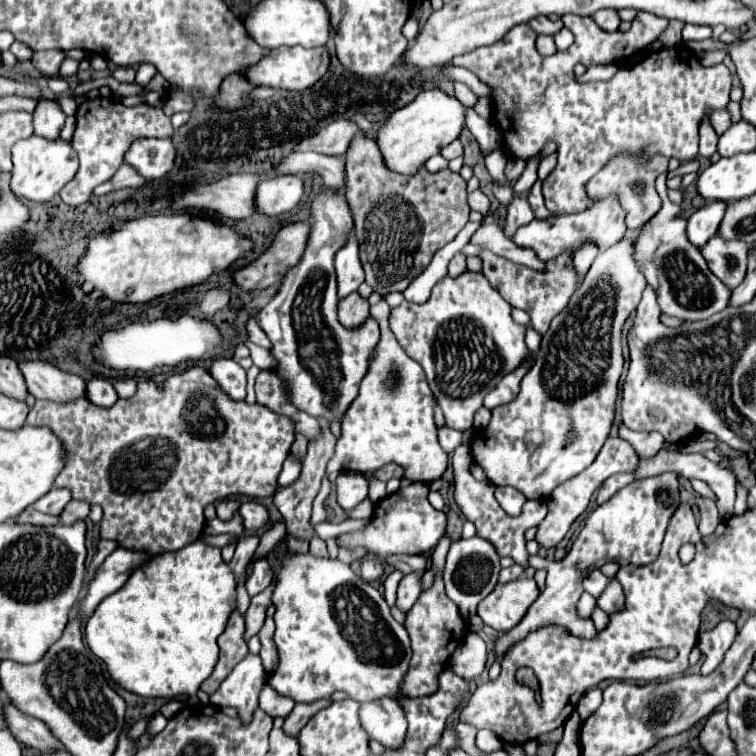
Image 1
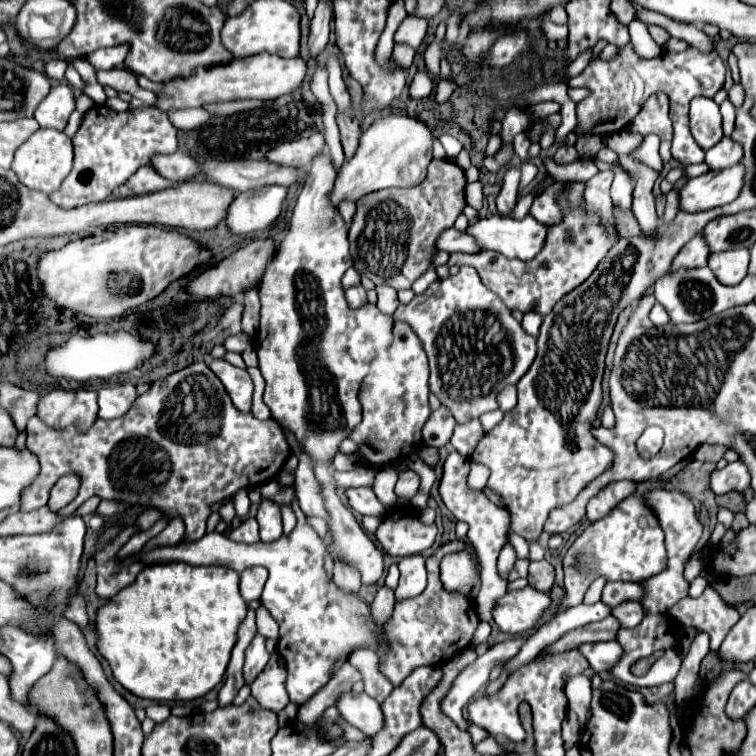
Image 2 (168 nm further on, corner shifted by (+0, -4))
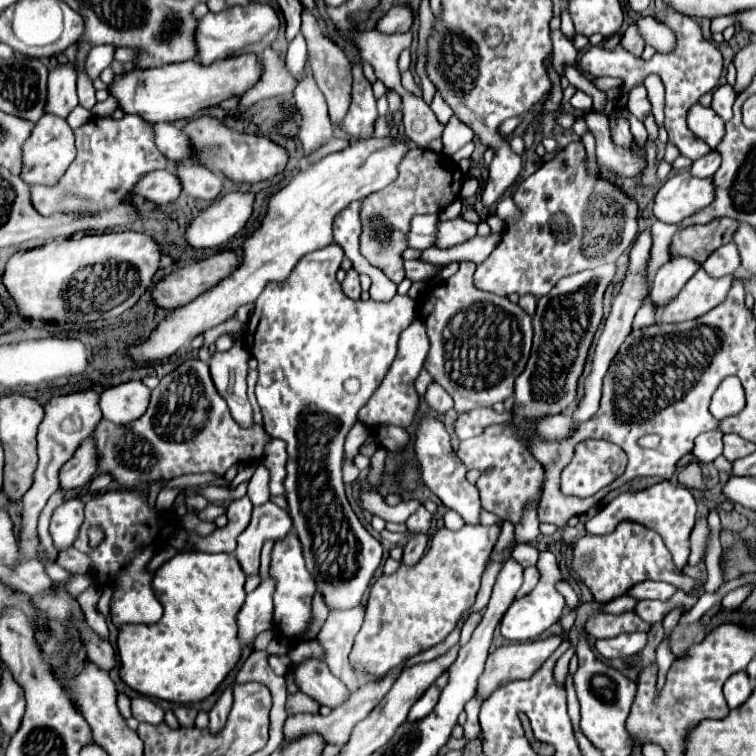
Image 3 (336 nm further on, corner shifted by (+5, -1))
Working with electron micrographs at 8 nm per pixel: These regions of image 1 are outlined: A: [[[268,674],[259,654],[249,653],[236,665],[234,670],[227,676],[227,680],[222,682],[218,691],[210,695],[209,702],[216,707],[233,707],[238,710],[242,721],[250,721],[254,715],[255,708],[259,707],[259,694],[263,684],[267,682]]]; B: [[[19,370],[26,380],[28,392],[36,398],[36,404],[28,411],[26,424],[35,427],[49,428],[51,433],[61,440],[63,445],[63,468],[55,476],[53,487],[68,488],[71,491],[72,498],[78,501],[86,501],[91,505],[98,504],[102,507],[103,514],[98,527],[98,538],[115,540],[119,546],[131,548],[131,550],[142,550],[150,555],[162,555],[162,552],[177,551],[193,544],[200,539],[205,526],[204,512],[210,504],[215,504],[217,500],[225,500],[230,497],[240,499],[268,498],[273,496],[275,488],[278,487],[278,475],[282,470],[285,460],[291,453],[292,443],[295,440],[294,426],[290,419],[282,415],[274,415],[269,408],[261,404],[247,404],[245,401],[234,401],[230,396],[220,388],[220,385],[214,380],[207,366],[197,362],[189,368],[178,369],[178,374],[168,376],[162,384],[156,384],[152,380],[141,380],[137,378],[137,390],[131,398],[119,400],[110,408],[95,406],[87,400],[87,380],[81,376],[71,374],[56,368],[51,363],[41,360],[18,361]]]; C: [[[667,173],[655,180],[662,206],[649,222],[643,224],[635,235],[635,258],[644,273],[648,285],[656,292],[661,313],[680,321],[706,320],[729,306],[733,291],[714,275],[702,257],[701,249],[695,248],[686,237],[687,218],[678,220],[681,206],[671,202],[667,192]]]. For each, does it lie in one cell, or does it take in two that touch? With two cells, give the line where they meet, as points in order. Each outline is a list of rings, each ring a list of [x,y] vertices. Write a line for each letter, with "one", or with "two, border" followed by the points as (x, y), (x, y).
A: one
B: two, border (85, 398), (76, 398), (63, 403), (47, 399), (38, 399), (36, 401)
C: one

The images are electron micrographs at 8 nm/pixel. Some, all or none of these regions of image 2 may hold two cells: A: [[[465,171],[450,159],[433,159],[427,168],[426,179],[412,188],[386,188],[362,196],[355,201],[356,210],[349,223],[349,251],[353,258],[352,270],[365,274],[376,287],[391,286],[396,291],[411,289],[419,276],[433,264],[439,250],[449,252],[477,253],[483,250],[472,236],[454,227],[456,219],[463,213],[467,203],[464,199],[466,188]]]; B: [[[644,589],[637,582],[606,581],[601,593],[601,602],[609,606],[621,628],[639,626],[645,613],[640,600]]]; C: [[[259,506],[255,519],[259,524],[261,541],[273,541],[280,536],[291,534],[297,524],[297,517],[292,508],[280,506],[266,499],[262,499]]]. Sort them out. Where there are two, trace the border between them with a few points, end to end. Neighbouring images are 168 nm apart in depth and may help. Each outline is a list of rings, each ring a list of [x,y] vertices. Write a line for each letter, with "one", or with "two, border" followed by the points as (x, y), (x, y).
A: two, border (453, 227), (448, 227), (436, 241), (436, 246), (439, 249)
B: two, border (639, 601), (626, 599), (614, 605), (611, 609)
C: two, border (280, 506), (281, 520), (283, 534)

